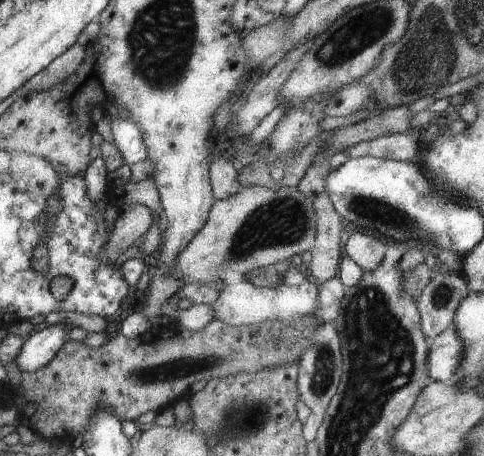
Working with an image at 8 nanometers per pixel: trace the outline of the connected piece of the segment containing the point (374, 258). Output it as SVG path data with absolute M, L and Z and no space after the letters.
M350 229L346 244L342 245L343 255L358 264L362 270L372 270L384 259L385 250L380 240L373 235L362 234Z

